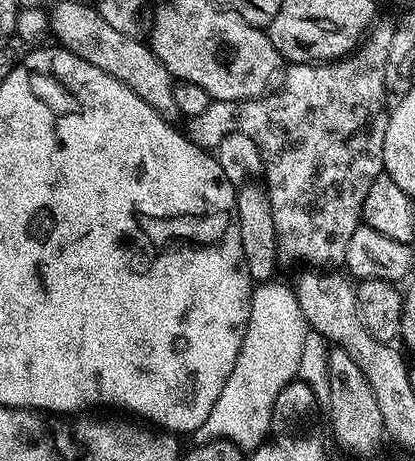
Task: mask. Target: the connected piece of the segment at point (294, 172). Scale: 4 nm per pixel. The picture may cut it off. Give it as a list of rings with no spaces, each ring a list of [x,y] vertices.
[[[379,20],[369,30],[368,36],[353,53],[333,63],[287,64],[280,77],[282,90],[279,93],[271,92],[269,95],[253,97],[251,101],[215,101],[212,99],[208,103],[208,107],[204,107],[204,111],[200,111],[200,115],[196,115],[192,119],[194,133],[191,132],[189,134],[189,139],[192,143],[196,143],[196,147],[201,149],[213,151],[220,143],[220,139],[224,139],[224,135],[229,133],[243,133],[248,135],[248,139],[252,139],[252,143],[256,143],[256,147],[262,156],[262,168],[264,170],[264,178],[266,177],[264,185],[269,190],[270,202],[272,203],[272,219],[276,227],[278,256],[283,262],[284,260],[299,261],[302,265],[308,265],[304,267],[313,267],[318,271],[333,270],[336,267],[333,265],[341,266],[346,259],[348,243],[352,239],[352,231],[356,231],[356,227],[362,224],[364,195],[368,195],[368,187],[372,187],[372,183],[377,177],[383,176],[382,148],[384,147],[384,135],[388,131],[388,123],[390,122],[388,104],[386,105],[386,64],[389,63],[390,52],[394,49],[394,29],[388,22],[381,21]]]

